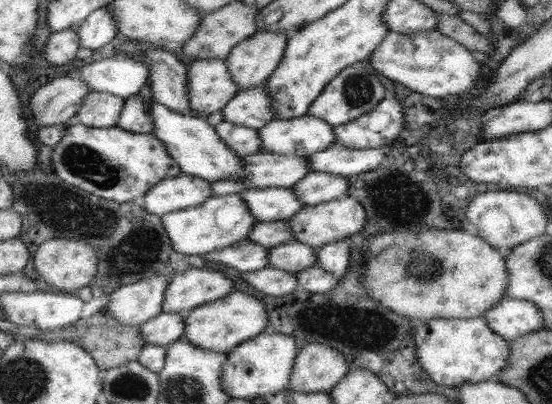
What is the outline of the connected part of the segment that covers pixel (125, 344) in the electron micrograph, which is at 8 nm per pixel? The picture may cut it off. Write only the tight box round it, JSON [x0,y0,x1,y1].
[39,308,145,372]

